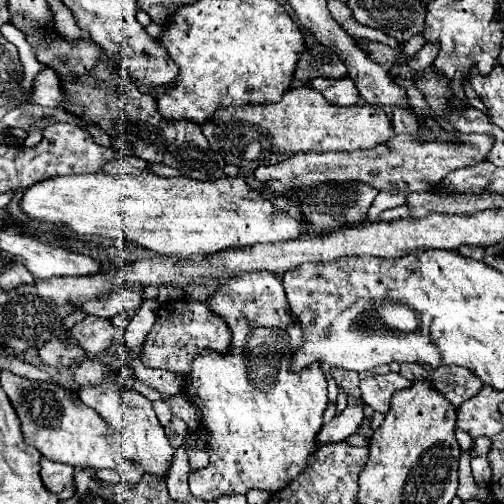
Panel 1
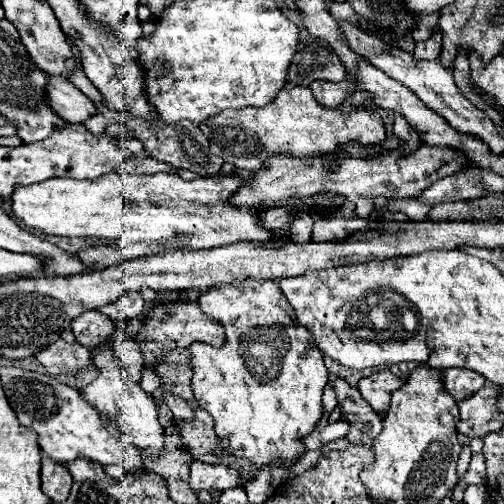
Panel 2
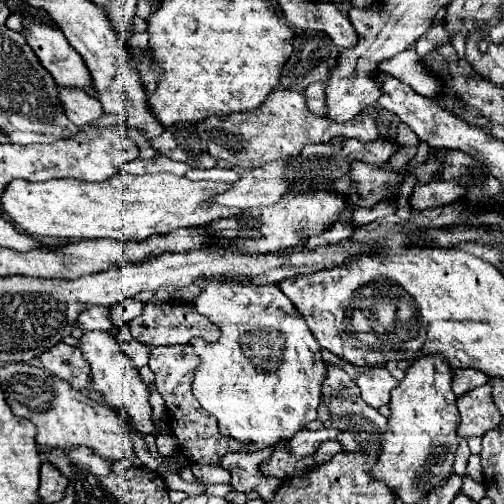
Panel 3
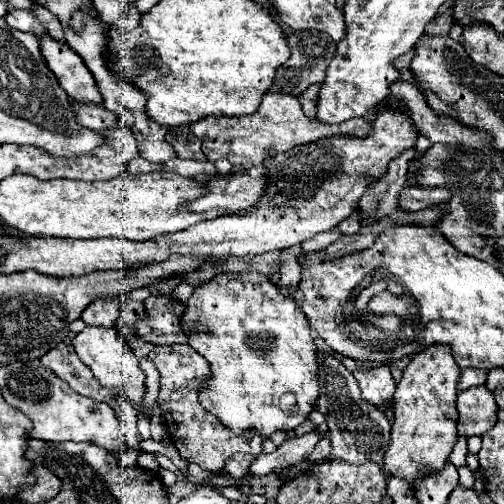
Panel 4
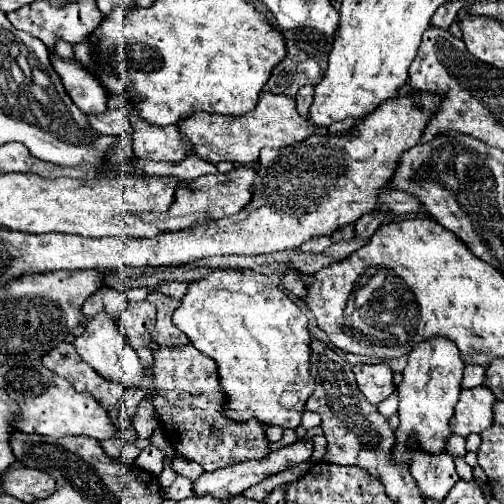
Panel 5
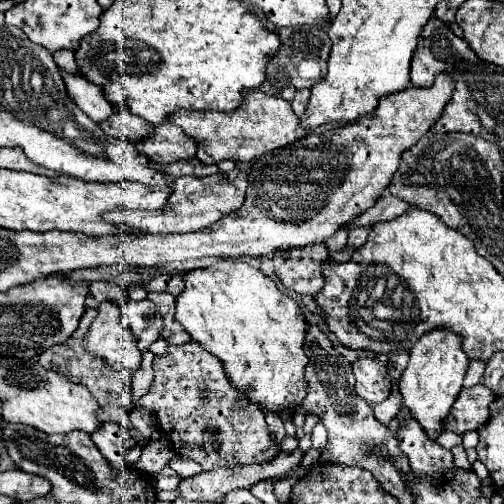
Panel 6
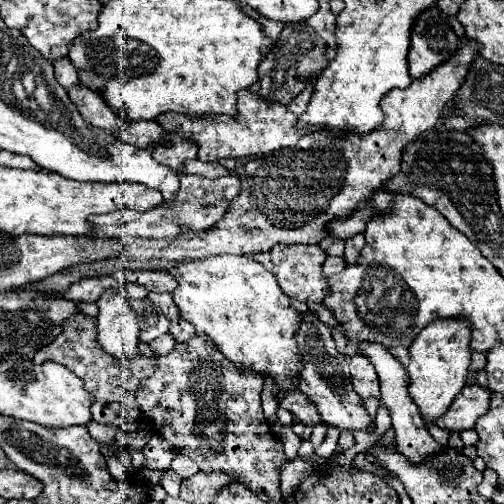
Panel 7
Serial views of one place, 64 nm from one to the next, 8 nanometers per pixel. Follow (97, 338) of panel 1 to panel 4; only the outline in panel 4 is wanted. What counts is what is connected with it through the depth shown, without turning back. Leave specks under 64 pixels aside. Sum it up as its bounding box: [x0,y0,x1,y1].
[82,300,122,326]

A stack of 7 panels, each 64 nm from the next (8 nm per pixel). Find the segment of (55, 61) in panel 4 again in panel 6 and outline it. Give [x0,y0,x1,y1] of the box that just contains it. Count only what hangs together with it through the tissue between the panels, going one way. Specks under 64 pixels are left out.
[64,74,112,124]

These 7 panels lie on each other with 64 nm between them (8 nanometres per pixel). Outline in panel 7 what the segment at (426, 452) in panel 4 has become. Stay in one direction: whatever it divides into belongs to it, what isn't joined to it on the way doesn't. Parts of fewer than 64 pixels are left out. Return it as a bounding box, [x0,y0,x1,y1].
[410,320,472,420]

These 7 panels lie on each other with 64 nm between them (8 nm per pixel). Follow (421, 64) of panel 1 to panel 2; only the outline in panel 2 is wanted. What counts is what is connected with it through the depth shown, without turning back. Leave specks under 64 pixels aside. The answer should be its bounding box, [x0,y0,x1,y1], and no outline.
[414,32,442,60]

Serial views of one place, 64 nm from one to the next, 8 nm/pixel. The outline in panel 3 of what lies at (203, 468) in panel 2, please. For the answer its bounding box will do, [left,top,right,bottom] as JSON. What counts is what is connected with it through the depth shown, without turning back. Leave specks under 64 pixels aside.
[194,466,230,484]

